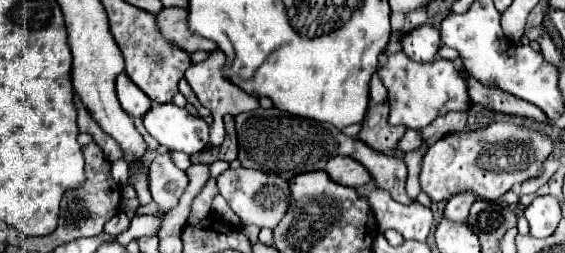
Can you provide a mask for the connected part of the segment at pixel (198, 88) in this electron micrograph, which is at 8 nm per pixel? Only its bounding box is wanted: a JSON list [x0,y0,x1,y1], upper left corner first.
[186,50,258,146]

